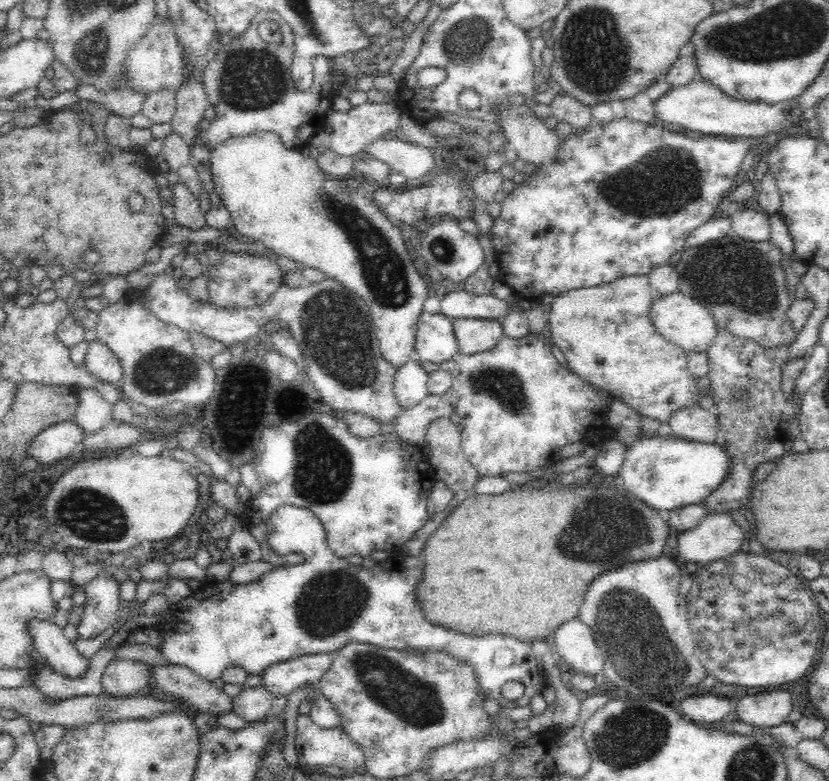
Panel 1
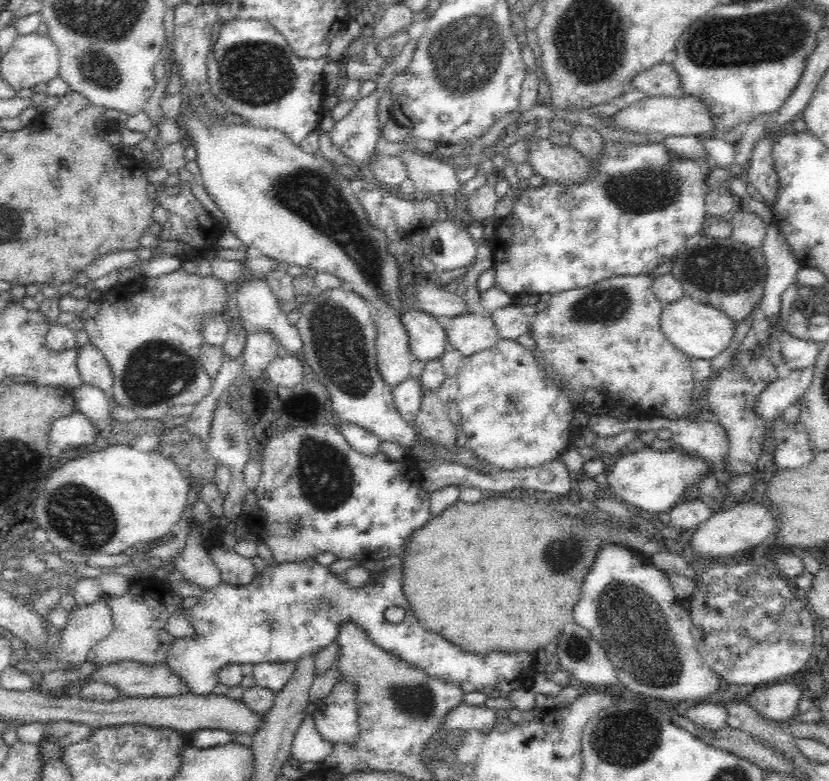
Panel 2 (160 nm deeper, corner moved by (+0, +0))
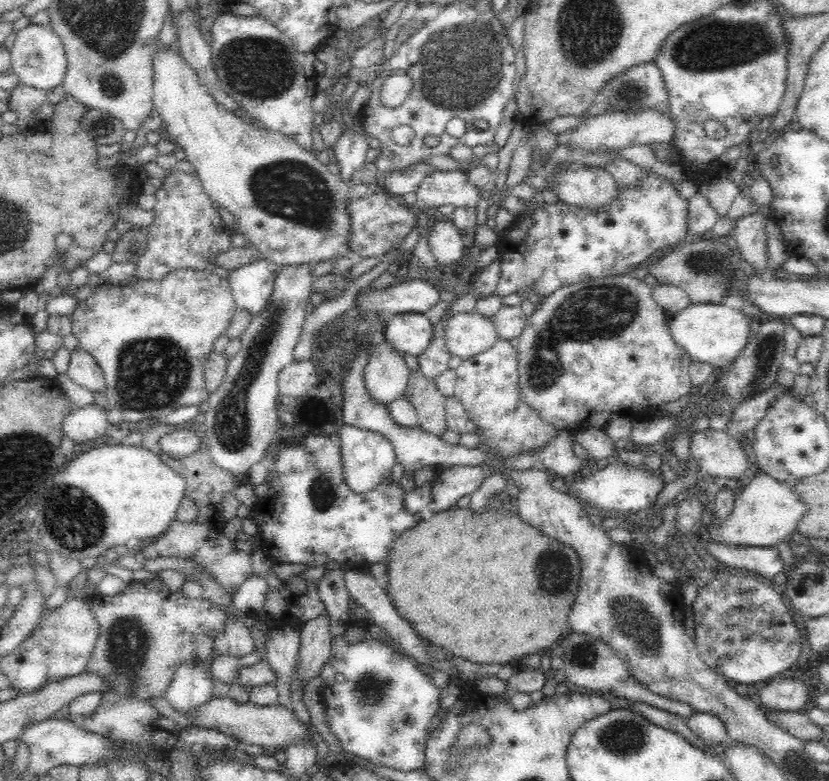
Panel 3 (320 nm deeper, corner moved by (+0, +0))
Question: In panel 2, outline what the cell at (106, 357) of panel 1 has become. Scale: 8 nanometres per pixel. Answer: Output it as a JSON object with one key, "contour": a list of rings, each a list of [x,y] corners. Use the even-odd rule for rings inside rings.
{"contour":[[[90,343],[78,347],[76,368],[82,377],[82,384],[99,388],[106,392],[108,398],[112,396],[110,394],[112,392],[112,371],[110,371],[108,361],[96,347]]]}

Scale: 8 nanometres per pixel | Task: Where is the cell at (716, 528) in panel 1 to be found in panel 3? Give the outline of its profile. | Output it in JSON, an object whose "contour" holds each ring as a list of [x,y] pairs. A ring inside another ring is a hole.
{"contour":[[[762,470],[754,476],[746,486],[736,491],[732,514],[722,524],[709,528],[709,540],[740,546],[774,547],[788,540],[797,530],[798,522],[806,514],[806,506],[802,506],[802,500],[792,490],[792,484],[780,482]]]}

